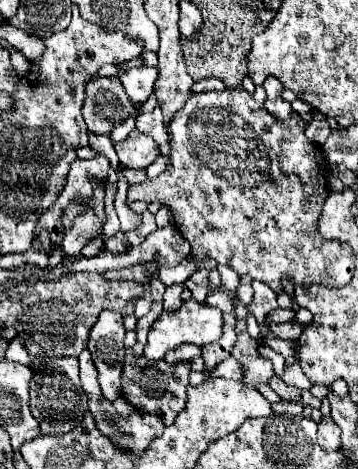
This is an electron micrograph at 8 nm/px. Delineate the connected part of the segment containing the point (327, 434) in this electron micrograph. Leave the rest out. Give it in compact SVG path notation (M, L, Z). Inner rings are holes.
M323 416L321 424L319 424L319 440L317 442L323 450L337 450L341 446L339 426L333 422L333 418Z

